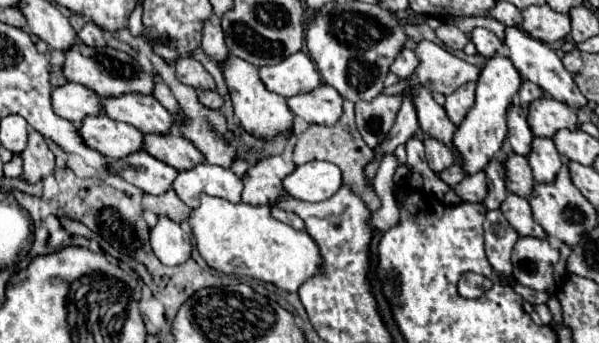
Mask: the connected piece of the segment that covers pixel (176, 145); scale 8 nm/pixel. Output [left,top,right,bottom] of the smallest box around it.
[144,133,204,171]

